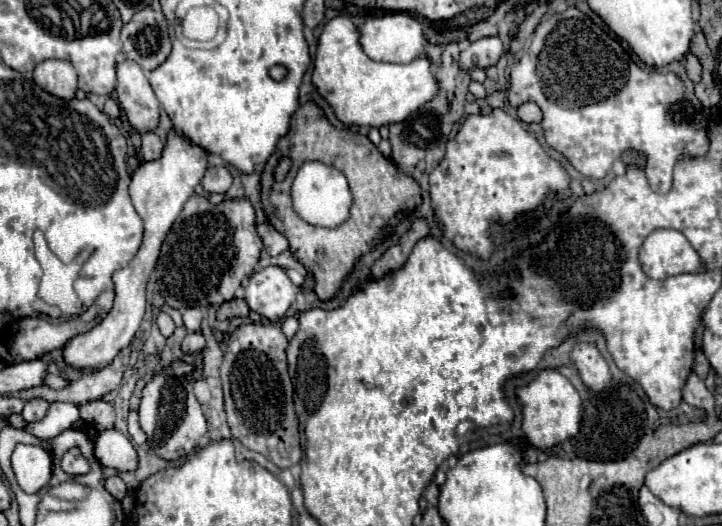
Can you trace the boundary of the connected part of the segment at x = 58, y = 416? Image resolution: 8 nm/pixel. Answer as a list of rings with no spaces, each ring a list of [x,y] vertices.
[[[54,402],[48,408],[48,414],[42,420],[36,422],[28,422],[24,426],[24,430],[28,430],[30,434],[38,436],[38,438],[52,438],[58,436],[64,428],[70,428],[74,422],[80,420],[78,414],[78,406],[76,404],[64,404],[64,402]]]

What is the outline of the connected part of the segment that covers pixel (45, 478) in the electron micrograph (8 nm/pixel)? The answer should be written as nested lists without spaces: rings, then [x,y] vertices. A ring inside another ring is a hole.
[[[18,444],[12,454],[12,468],[20,488],[32,494],[50,482],[52,456],[44,448]]]

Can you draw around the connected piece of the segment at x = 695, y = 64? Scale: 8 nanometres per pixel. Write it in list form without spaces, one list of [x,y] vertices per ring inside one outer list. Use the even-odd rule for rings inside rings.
[[[688,54],[688,64],[686,64],[686,70],[688,70],[688,76],[694,80],[694,82],[700,82],[702,80],[702,68],[700,68],[700,62],[696,56]]]

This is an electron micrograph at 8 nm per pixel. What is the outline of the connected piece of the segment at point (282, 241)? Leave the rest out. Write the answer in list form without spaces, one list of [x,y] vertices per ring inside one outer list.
[[[268,222],[258,226],[258,234],[260,234],[260,238],[262,238],[262,242],[264,242],[264,248],[266,248],[266,252],[268,252],[270,256],[276,256],[276,254],[280,254],[280,252],[284,252],[284,250],[288,248],[286,236],[280,234],[280,232],[278,232],[274,226],[270,226]]]

